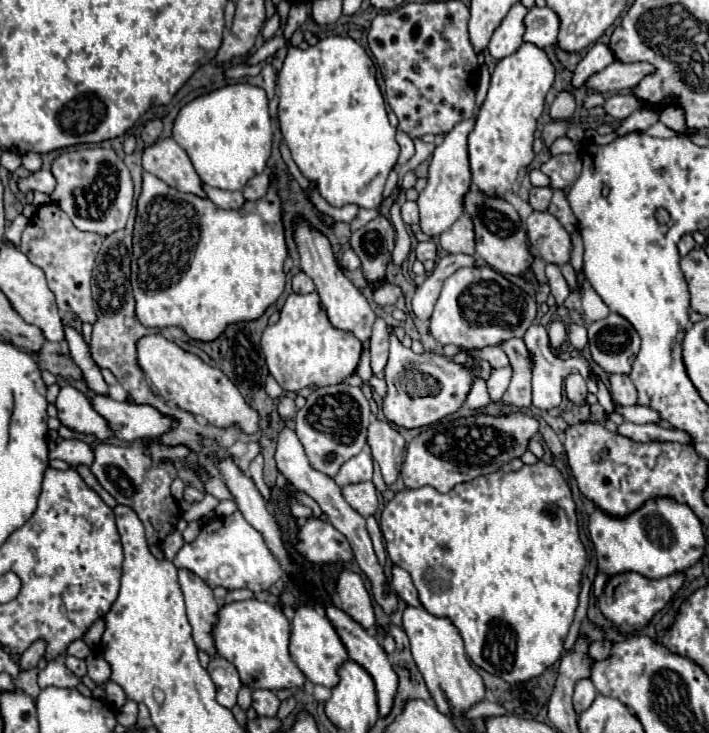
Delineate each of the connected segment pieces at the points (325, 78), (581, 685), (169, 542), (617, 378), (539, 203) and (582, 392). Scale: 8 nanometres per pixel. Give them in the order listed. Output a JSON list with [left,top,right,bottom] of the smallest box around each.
[[276,36,399,210],[573,678,597,712],[161,532,183,560],[611,374,637,406],[529,188,553,210],[565,374,587,406]]

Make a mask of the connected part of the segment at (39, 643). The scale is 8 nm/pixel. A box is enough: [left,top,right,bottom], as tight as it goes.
[21,638,47,670]

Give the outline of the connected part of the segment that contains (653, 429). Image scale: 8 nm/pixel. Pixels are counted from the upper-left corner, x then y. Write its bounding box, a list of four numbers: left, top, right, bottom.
[617,422,691,444]

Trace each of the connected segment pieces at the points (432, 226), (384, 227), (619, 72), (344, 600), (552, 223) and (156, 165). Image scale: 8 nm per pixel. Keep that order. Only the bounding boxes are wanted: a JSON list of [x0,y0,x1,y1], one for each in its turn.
[[417,120,473,236],[351,214,393,284],[587,60,655,92],[337,568,375,628],[525,212,571,264],[143,138,205,198]]

